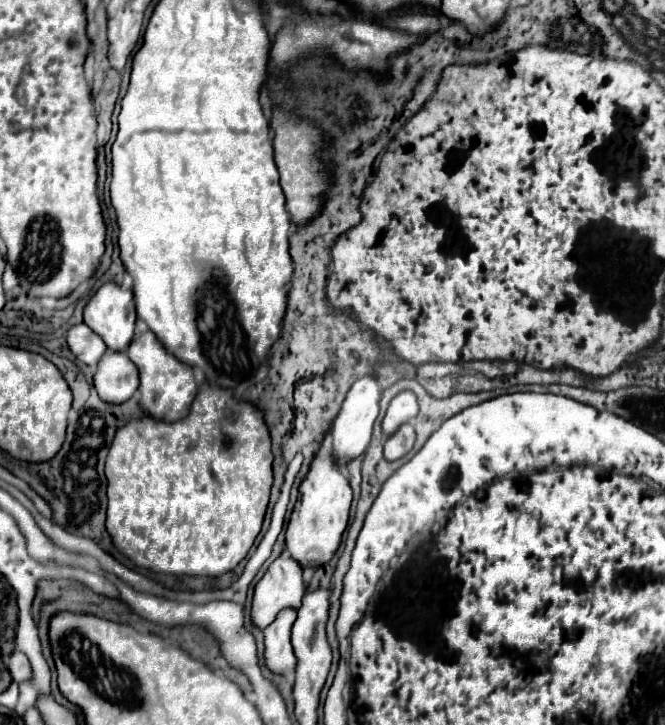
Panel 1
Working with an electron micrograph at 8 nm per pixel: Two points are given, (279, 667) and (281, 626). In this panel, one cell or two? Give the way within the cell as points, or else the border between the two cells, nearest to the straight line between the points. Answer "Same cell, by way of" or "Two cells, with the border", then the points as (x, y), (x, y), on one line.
Same cell, by way of (276, 649)

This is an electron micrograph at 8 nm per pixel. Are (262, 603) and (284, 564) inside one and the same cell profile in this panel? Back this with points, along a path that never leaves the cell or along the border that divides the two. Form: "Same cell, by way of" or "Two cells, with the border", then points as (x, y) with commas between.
Same cell, by way of (270, 595), (276, 568), (279, 561)

